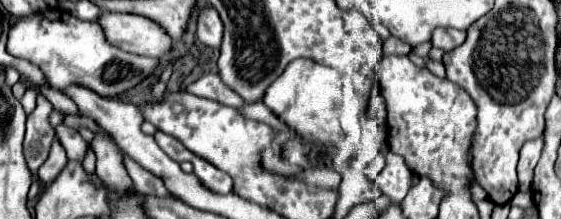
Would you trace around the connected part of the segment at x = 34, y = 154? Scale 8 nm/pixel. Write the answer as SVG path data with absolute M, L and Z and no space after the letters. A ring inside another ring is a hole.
M38 93L36 109L28 115L26 121L26 139L24 139L24 155L32 173L36 173L38 167L46 161L50 143L56 137L56 131L50 123L52 111L54 111L52 103L42 93Z

